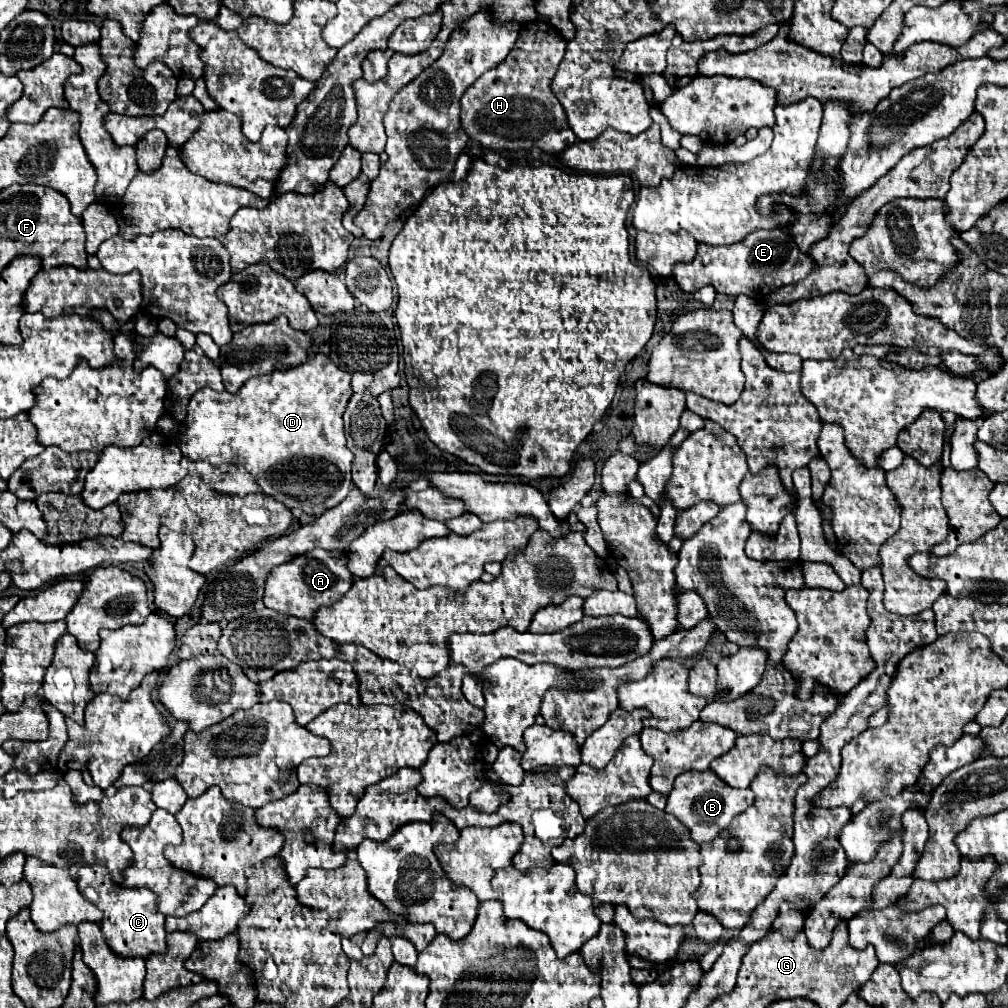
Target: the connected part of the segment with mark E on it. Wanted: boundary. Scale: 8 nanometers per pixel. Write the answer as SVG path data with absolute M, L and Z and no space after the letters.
M774 228L774 230L756 230L748 234L742 242L730 246L698 244L696 260L692 260L690 264L676 264L672 270L672 278L682 292L690 294L710 284L718 294L734 298L738 294L746 294L756 298L756 276L778 288L806 278L812 268L814 262L810 260L810 256L802 254L794 244L794 240L782 228Z

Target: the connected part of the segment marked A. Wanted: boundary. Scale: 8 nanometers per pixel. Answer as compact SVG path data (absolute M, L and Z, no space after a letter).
M314 548L278 568L272 568L272 572L266 578L266 590L262 600L266 608L310 620L316 608L330 606L332 602L340 600L350 590L350 586L352 586L352 576L346 568L346 556L342 556L342 552L338 550Z

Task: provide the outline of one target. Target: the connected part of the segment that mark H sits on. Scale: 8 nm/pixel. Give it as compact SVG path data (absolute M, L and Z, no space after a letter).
M532 20L522 28L522 36L518 36L512 52L506 60L494 66L490 72L480 76L462 96L462 130L476 142L480 142L488 150L530 150L540 148L542 152L560 152L576 142L574 132L566 124L564 108L558 104L556 96L550 92L550 80L564 56L564 40L556 28L544 20Z

